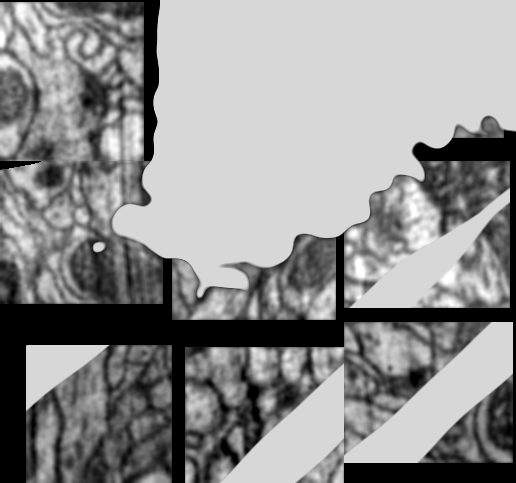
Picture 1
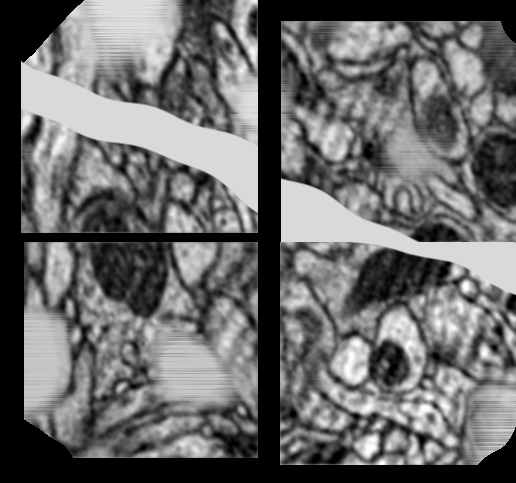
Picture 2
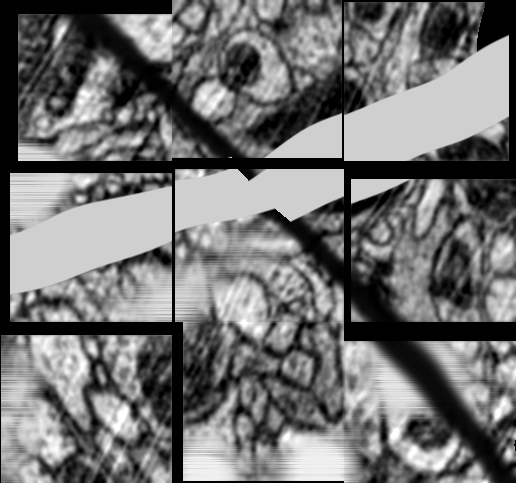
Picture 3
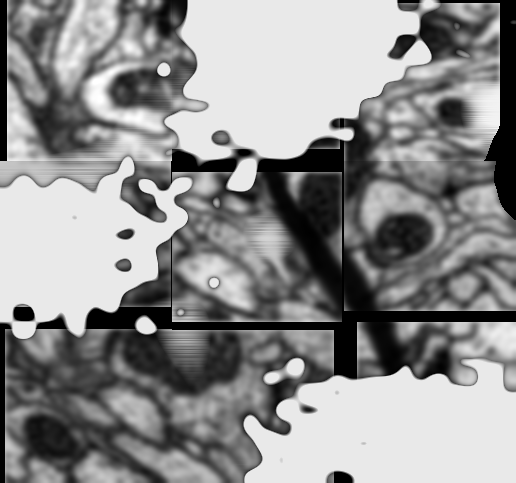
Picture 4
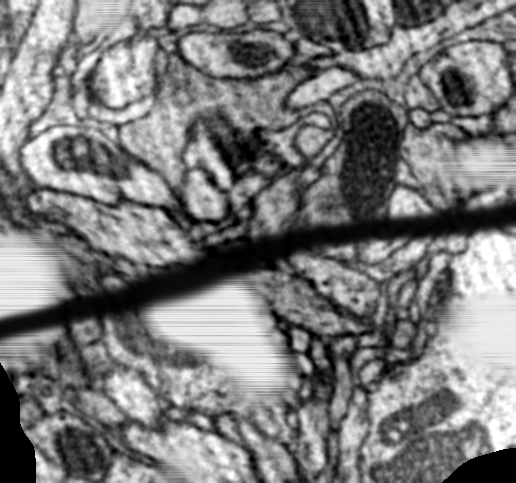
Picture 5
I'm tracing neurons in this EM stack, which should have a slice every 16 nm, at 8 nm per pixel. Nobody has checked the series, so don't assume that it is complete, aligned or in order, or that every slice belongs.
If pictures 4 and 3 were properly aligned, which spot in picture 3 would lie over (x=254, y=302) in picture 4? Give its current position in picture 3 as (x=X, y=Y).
(x=222, y=284)

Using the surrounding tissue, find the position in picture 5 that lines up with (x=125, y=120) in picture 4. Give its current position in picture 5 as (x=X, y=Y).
(x=73, y=186)

